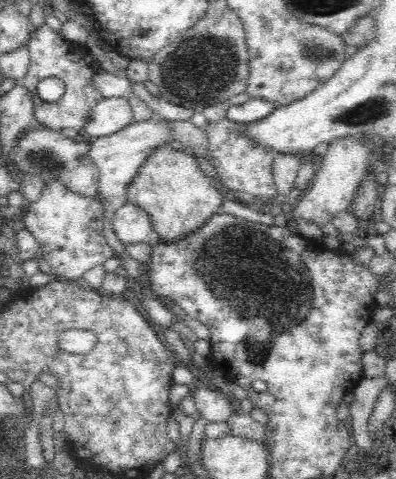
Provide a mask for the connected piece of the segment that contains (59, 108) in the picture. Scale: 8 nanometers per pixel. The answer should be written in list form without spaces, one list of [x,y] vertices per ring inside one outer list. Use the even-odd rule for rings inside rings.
[[[46,23],[40,28],[33,28],[26,48],[29,51],[29,68],[20,84],[30,92],[35,104],[34,121],[55,131],[61,131],[63,128],[74,128],[79,131],[84,128],[91,110],[103,98],[94,87],[94,76],[98,74],[100,65],[90,56],[88,48],[67,42],[63,34],[59,34]],[[44,78],[58,78],[64,82],[65,94],[60,100],[54,103],[44,102],[38,97],[36,86]]]

